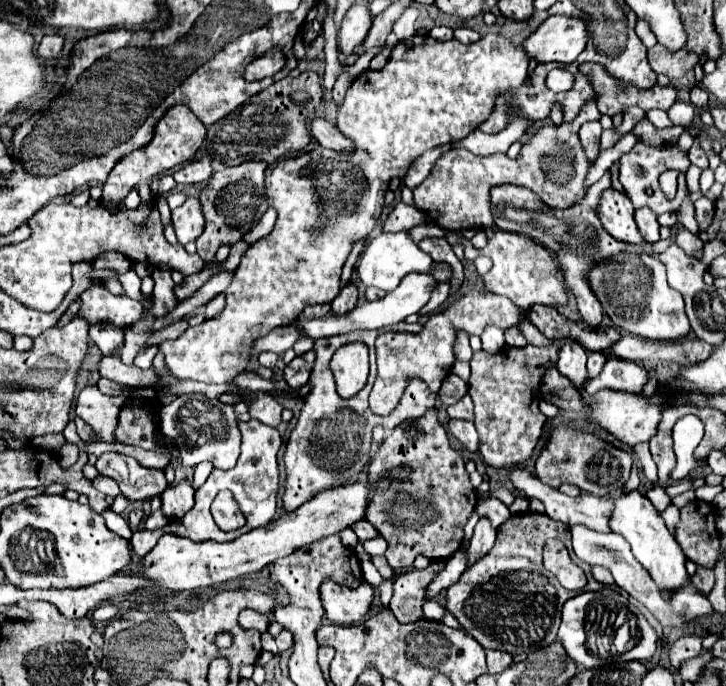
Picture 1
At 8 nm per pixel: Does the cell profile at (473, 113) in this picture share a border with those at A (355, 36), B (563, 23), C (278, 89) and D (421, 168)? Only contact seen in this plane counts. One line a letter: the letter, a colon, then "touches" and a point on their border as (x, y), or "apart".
A: apart
B: touches (525, 51)
C: touches (286, 158)
D: touches (419, 157)

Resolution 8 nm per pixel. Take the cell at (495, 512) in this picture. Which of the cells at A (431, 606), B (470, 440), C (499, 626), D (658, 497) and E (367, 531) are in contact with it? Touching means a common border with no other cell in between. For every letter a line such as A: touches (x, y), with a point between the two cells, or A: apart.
A: apart
B: apart
C: touches (503, 521)
D: apart
E: apart

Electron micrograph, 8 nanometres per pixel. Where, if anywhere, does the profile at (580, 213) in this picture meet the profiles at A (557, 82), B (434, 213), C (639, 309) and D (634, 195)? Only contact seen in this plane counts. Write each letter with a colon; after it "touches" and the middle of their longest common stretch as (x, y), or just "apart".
A: apart
B: touches (528, 189)
C: touches (588, 280)
D: apart

